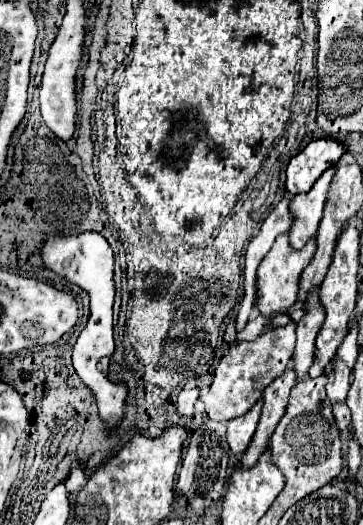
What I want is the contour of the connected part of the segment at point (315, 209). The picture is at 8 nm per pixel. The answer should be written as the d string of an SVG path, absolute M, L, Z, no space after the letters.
M337 166L327 168L307 194L297 194L291 200L291 214L295 216L295 222L291 226L291 246L293 248L303 248L303 244L317 232L335 170Z

